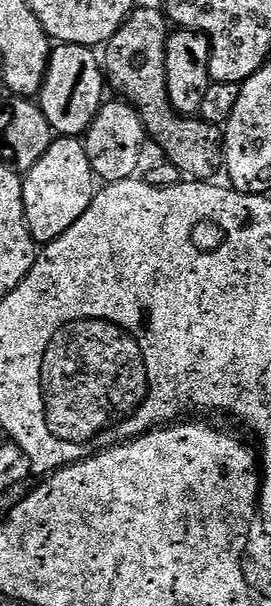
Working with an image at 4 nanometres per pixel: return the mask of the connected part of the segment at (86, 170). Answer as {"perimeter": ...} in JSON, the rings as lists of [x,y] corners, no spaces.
{"perimeter":[[[56,137],[43,158],[39,158],[39,162],[24,173],[21,182],[25,225],[38,245],[51,243],[71,230],[79,218],[83,218],[95,195],[93,184],[93,167],[87,158],[84,143],[78,137]]]}

